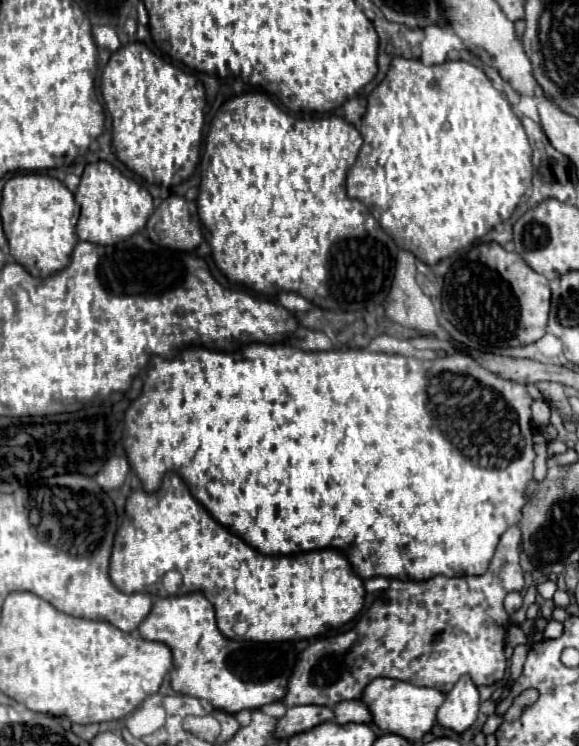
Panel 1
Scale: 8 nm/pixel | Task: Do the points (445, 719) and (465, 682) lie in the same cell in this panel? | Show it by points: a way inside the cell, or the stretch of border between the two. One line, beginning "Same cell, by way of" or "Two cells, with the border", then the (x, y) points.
Same cell, by way of (452, 716), (456, 693)

